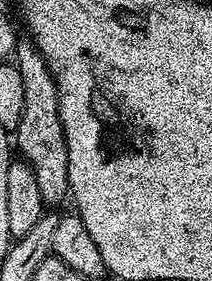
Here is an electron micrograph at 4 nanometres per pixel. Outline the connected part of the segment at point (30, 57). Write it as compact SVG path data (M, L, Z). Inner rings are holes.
M29 38L17 40L16 65L24 81L24 114L16 132L16 151L32 168L43 204L67 202L70 195L68 181L68 145L64 125L60 121L58 86L37 47Z

